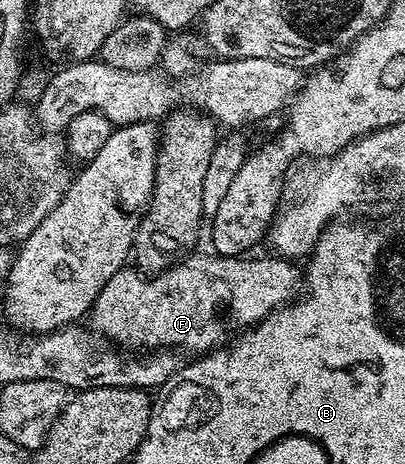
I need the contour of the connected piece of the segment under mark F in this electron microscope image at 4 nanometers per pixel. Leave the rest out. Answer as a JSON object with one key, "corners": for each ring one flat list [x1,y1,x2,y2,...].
{"corners":[[279,255,196,256,185,256,177,260,169,269,165,269,163,273,155,275,145,275,132,267,119,269,114,279,110,279,106,287,102,287,98,299,92,304,91,328,111,341,113,345,128,351,193,349,193,354,204,355,225,340,224,333,230,332,231,329,243,331,258,324,262,319,266,319,266,315,270,315,276,309,283,309,285,305,297,300,302,289,301,270,296,270,291,260]]}

